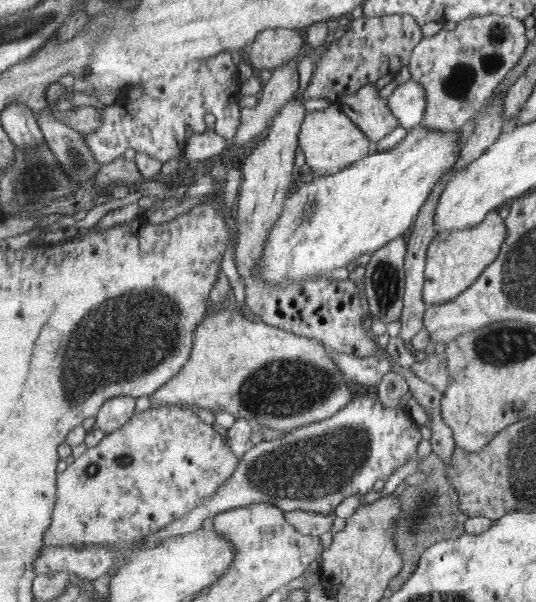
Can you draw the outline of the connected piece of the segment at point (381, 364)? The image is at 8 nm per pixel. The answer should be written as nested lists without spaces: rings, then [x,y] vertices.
[[[329,349],[329,355],[337,362],[341,372],[345,375],[347,384],[363,385],[365,391],[377,390],[379,381],[392,371],[392,364],[389,359],[381,355],[371,355],[371,357],[361,357],[359,355],[349,355],[338,353]]]

